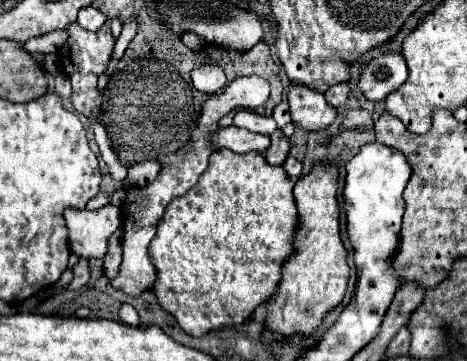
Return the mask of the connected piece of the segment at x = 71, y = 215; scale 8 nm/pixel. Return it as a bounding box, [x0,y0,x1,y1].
[64,206,122,258]

